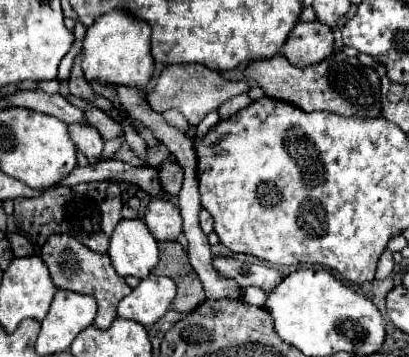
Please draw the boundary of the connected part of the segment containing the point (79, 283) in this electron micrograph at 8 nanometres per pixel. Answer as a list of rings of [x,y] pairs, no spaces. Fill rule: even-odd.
[[[54,234],[52,238],[48,238],[48,242],[42,246],[42,260],[50,270],[50,278],[54,282],[56,288],[62,290],[72,290],[78,294],[88,294],[92,298],[98,300],[98,316],[94,326],[98,326],[100,330],[108,330],[110,324],[116,320],[116,306],[122,298],[126,298],[132,288],[124,282],[124,278],[120,274],[116,274],[110,256],[108,254],[96,254],[94,250],[84,248],[84,244],[76,242],[76,238],[64,236],[64,234]]]

